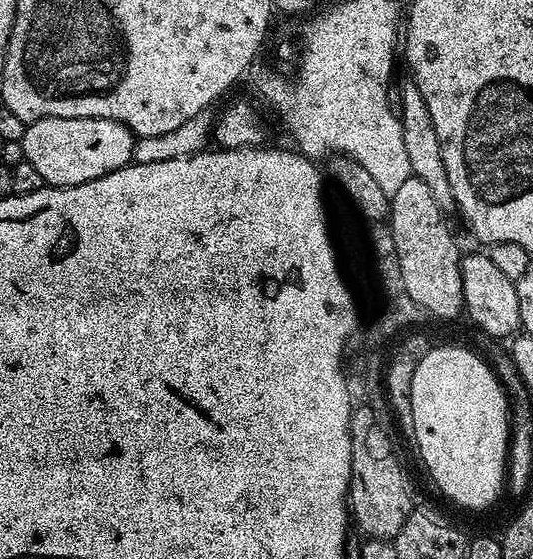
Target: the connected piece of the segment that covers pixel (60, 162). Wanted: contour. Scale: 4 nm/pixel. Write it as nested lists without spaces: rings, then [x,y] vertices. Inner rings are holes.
[[[42,118],[30,123],[22,140],[23,157],[41,172],[47,186],[76,186],[89,180],[97,180],[109,172],[117,172],[122,166],[132,165],[135,156],[136,137],[131,129],[117,120],[108,118]]]

